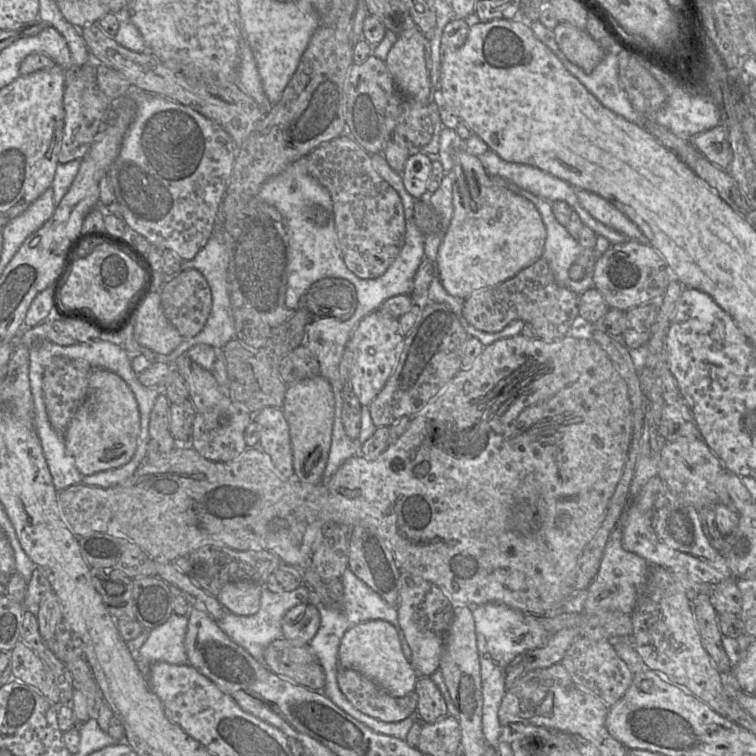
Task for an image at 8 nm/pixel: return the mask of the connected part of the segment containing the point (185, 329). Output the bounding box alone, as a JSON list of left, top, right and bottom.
[160,269,212,339]

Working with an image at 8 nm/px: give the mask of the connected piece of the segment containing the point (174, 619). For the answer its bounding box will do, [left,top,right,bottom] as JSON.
[136,613,188,678]

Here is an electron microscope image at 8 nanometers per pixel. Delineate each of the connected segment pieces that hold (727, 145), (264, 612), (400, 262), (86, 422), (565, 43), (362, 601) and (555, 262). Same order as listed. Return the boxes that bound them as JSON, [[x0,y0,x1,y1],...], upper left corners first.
[[689,124,733,170],[217,586,310,661],[257,153,426,480],[65,369,140,476],[553,24,604,72],[308,568,420,740],[491,176,594,296]]

